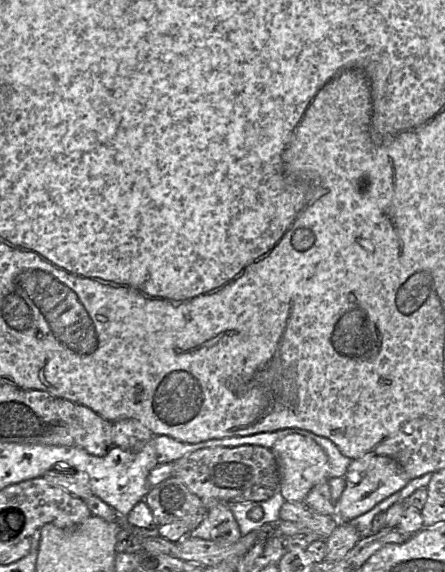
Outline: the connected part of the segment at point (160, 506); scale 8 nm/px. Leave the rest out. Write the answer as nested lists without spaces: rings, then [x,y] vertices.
[[[174,476],[152,487],[145,501],[152,511],[155,527],[181,520],[191,532],[207,516],[201,499]]]

